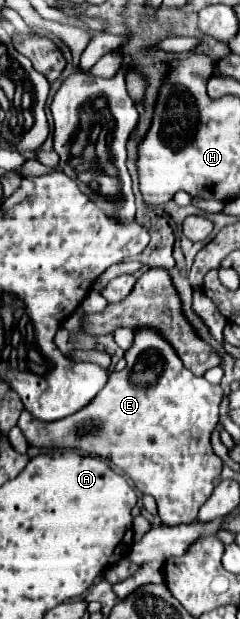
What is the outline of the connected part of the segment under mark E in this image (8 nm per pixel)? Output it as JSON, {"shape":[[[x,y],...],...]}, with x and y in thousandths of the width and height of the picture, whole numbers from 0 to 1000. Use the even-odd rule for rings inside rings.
{"shape":[[[575,533],[558,540],[558,556],[525,569],[525,582],[525,595],[467,601],[417,637],[333,666],[192,685],[125,675],[125,666],[100,662],[67,688],[92,695],[125,721],[342,724],[458,743],[542,769],[575,795],[642,801],[675,847],[733,850],[808,843],[833,817],[875,805],[892,779],[925,763],[925,743],[892,733],[875,704],[908,685],[908,653],[933,633],[917,624],[892,624],[867,614],[825,611],[792,598],[775,598],[758,582],[725,572],[725,562],[692,549],[675,549],[667,540],[642,540],[642,533]]]}

